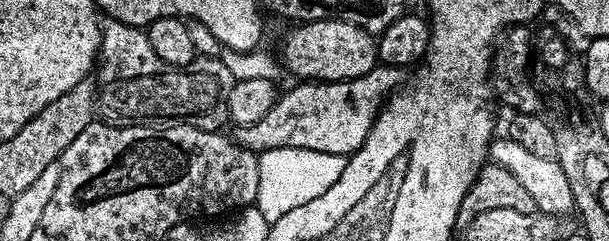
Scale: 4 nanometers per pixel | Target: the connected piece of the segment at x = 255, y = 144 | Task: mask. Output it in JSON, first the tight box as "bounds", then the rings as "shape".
{"bounds":[234,64,401,156],"shape":[[[377,64],[366,76],[351,78],[341,82],[314,82],[300,80],[288,90],[288,94],[281,93],[276,102],[266,112],[262,120],[249,126],[238,126],[234,130],[235,141],[248,150],[259,152],[270,148],[310,148],[314,152],[327,154],[343,154],[351,156],[362,148],[370,128],[376,123],[376,116],[380,113],[386,99],[401,85],[401,71],[395,66]]]}

